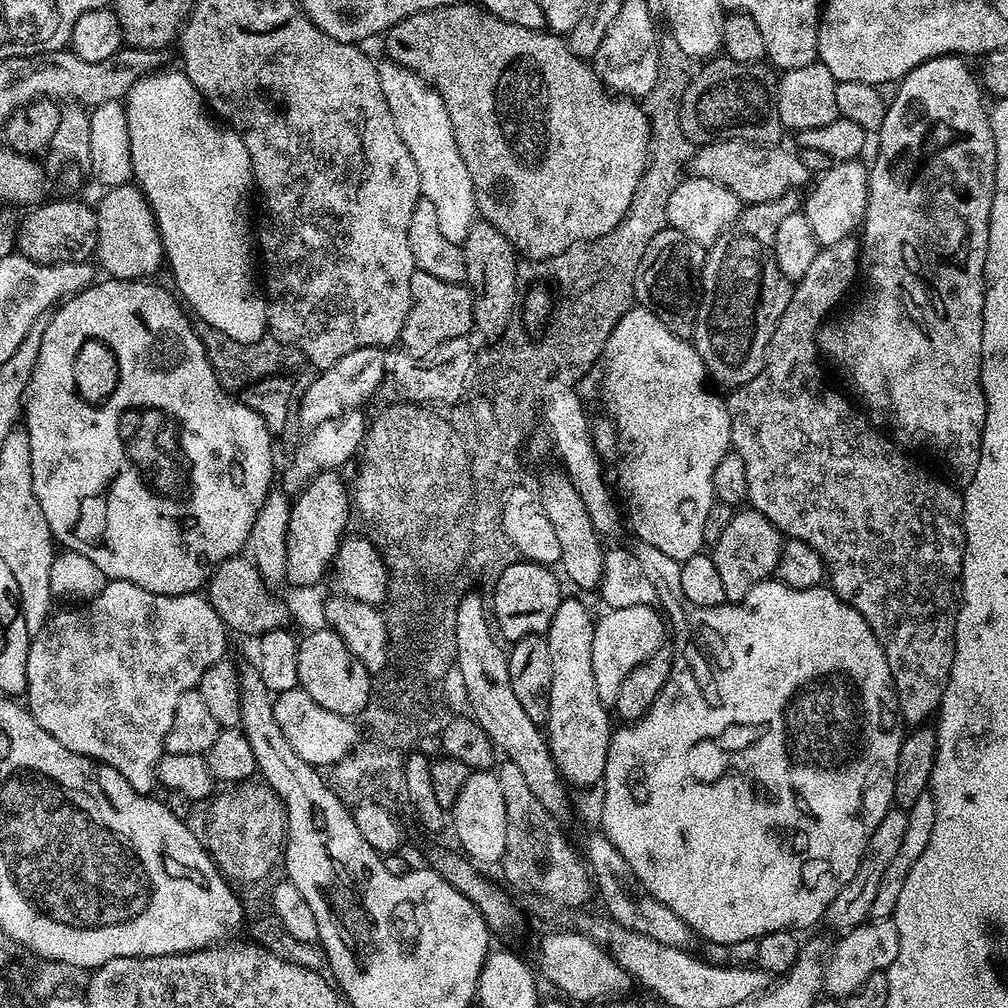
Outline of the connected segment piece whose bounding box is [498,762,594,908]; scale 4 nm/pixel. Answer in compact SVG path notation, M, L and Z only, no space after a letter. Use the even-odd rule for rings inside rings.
M507 762L498 768L502 786L502 802L506 802L506 850L502 861L504 876L524 894L544 896L556 901L557 905L573 904L580 908L594 896L594 880L582 859L581 853L568 845L566 837L560 833L557 817L552 816L534 798L526 778L518 766Z

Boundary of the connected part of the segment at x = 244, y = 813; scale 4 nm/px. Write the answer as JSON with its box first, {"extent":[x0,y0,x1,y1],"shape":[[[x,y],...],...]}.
{"extent":[197,780,288,878],"shape":[[[260,780],[241,781],[224,792],[215,795],[207,805],[208,814],[197,831],[200,844],[225,878],[258,878],[287,843],[288,816],[284,804],[278,800],[276,792]]]}

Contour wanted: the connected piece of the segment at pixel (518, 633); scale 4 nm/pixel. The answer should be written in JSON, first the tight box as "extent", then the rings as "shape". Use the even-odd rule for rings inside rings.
{"extent":[490,558,562,642],"shape":[[[520,558],[510,566],[506,566],[506,570],[502,570],[500,577],[495,580],[493,588],[496,589],[492,592],[492,600],[490,596],[490,612],[494,617],[494,624],[499,635],[505,641],[508,639],[508,642],[515,642],[527,636],[544,636],[547,633],[550,622],[554,620],[554,610],[558,610],[562,599],[562,593],[560,593],[561,577],[559,575],[556,577],[552,572],[554,571],[551,567]]]}

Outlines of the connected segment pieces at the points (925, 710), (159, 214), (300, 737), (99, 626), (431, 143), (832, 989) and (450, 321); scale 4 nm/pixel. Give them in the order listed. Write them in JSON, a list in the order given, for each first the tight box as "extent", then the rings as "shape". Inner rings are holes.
[{"extent":[726,238,964,726],"shape":[[[849,238],[836,242],[829,248],[820,248],[814,262],[810,262],[810,270],[792,289],[790,306],[786,306],[786,314],[778,322],[774,334],[770,338],[768,357],[762,371],[750,382],[740,388],[731,389],[727,393],[726,403],[730,414],[730,430],[732,431],[731,451],[742,454],[742,462],[746,462],[746,486],[748,487],[747,503],[758,513],[767,518],[785,537],[801,540],[809,544],[824,561],[826,584],[833,594],[842,602],[846,602],[874,630],[874,638],[882,646],[886,654],[886,662],[890,666],[892,681],[896,687],[896,700],[900,704],[898,713],[901,721],[908,726],[924,726],[928,720],[937,715],[942,694],[950,678],[950,666],[954,662],[954,646],[956,645],[956,616],[960,613],[960,579],[964,565],[964,498],[959,487],[951,488],[948,484],[936,480],[929,488],[912,488],[920,480],[920,472],[911,460],[907,451],[894,446],[893,441],[859,407],[855,408],[846,397],[834,389],[828,388],[824,381],[824,372],[816,361],[818,357],[818,333],[822,325],[829,319],[828,311],[848,292],[848,287],[858,280],[858,261],[862,251],[859,243]]]},{"extent":[126,70,268,343],"shape":[[[153,70],[141,76],[126,97],[132,175],[152,208],[164,247],[163,259],[175,280],[179,299],[191,309],[195,319],[206,321],[216,333],[235,342],[256,343],[268,332],[268,301],[258,279],[254,220],[248,217],[248,195],[254,192],[250,154],[243,138],[214,118],[194,82],[183,71],[168,71]]]},{"extent":[272,686,357,766],"shape":[[[299,686],[294,690],[275,693],[272,709],[274,710],[274,722],[282,729],[282,734],[290,741],[290,746],[298,753],[307,764],[321,766],[328,764],[334,766],[340,760],[346,759],[357,747],[356,728],[351,719],[347,716],[339,716],[314,702],[306,690]]]},{"extent":[26,580,229,794],"shape":[[[108,580],[104,589],[97,596],[93,596],[91,600],[81,603],[79,606],[68,607],[72,608],[66,609],[65,612],[53,611],[42,626],[42,630],[38,630],[31,637],[26,658],[28,713],[34,718],[34,722],[38,722],[38,726],[42,726],[42,730],[46,730],[46,734],[58,738],[58,742],[62,742],[62,746],[66,746],[66,750],[74,750],[78,754],[89,756],[91,760],[99,760],[101,764],[108,764],[114,770],[118,770],[122,774],[122,778],[126,778],[126,782],[130,782],[130,786],[134,790],[145,794],[151,793],[152,787],[155,789],[158,784],[156,767],[160,757],[165,753],[164,739],[174,722],[174,710],[178,710],[178,698],[182,698],[182,694],[193,691],[199,685],[202,674],[207,668],[214,666],[219,660],[225,659],[227,652],[224,651],[228,648],[229,629],[224,627],[222,618],[203,595],[163,596],[154,594],[150,590],[142,590],[142,586],[134,586],[134,582],[125,580]]]},{"extent":[378,63,478,245],"shape":[[[381,63],[378,82],[382,82],[382,94],[390,106],[398,134],[402,142],[406,142],[406,150],[410,150],[414,166],[418,166],[423,199],[434,202],[442,234],[446,234],[450,242],[463,245],[466,234],[470,234],[478,219],[478,213],[470,170],[466,170],[466,162],[462,162],[462,154],[454,138],[454,126],[450,126],[450,114],[446,114],[442,98],[432,85],[400,64]]]},{"extent":[823,919,898,998],"shape":[[[869,919],[856,928],[849,928],[843,933],[844,936],[837,944],[831,945],[830,951],[824,964],[824,985],[823,991],[832,998],[846,998],[870,974],[875,972],[887,972],[888,967],[898,958],[898,926],[895,920]]]},{"extent":[399,270,474,356],"shape":[[[417,270],[410,278],[410,294],[412,305],[410,314],[406,318],[406,326],[402,326],[399,343],[403,351],[411,356],[425,356],[442,342],[450,342],[459,336],[468,336],[473,331],[474,306],[472,293],[464,284],[442,282],[442,278],[434,278],[434,274],[426,274]]]}]

